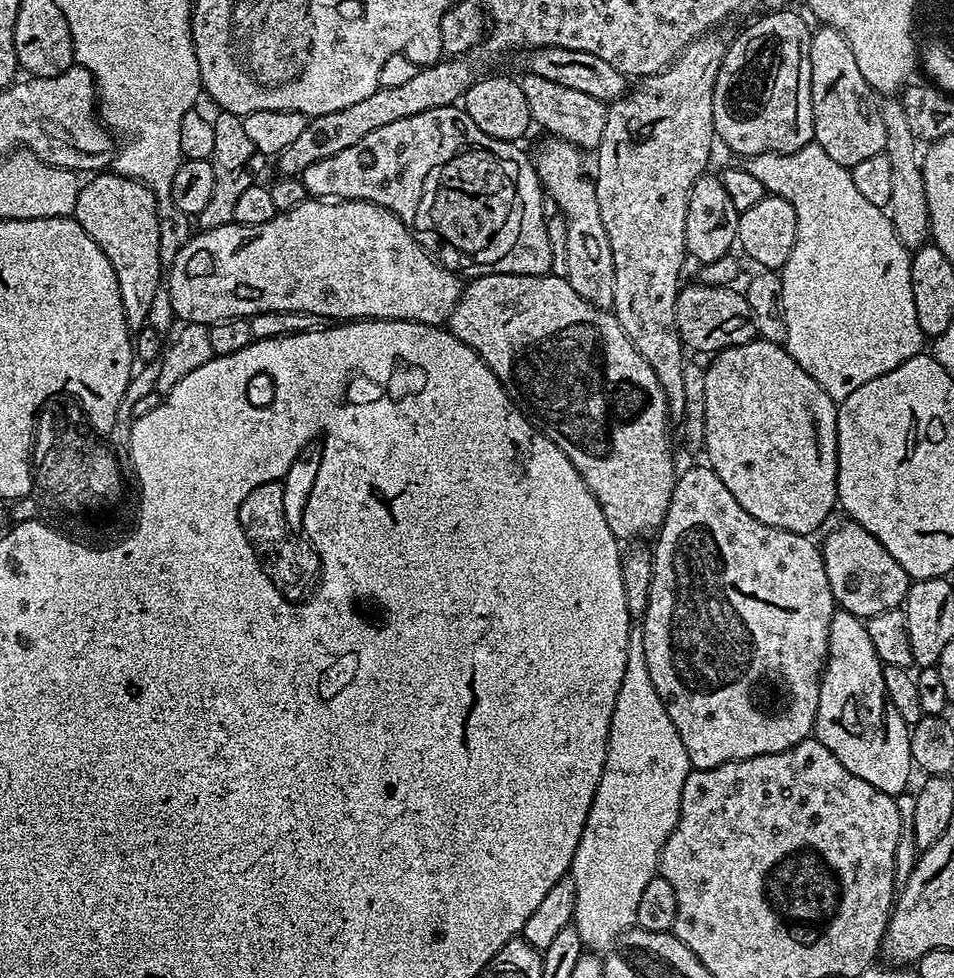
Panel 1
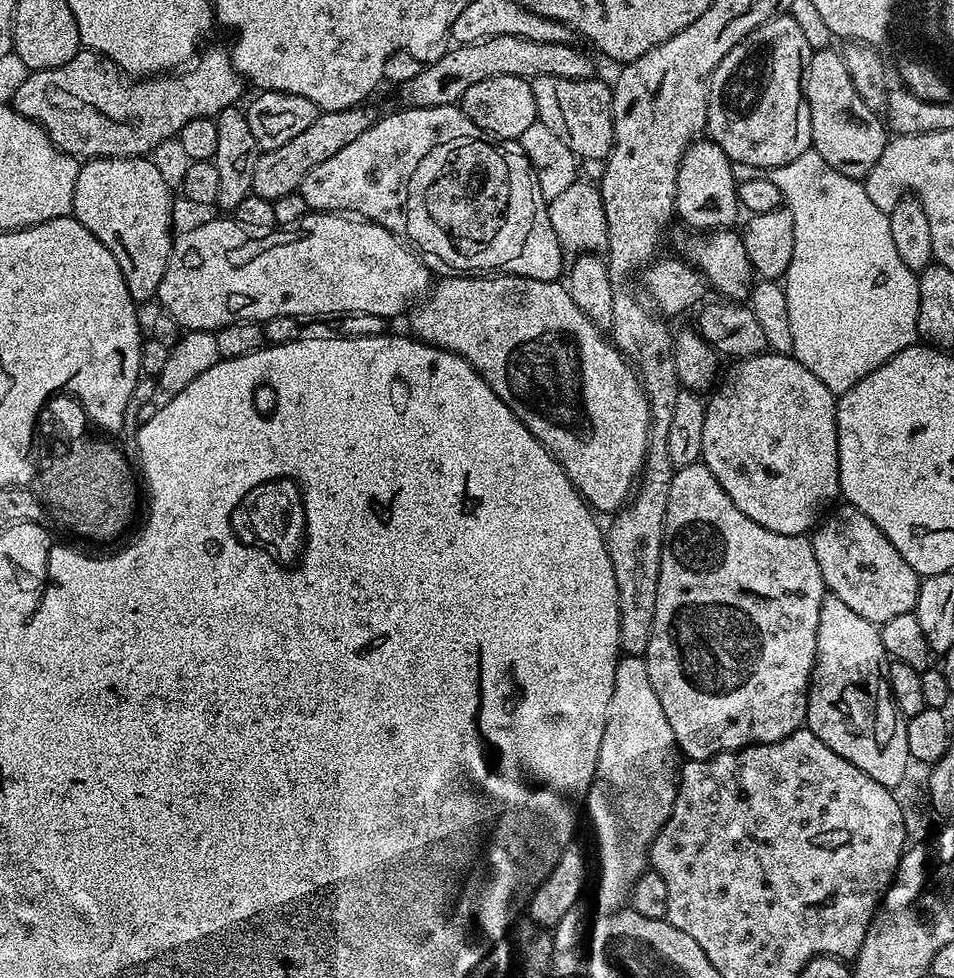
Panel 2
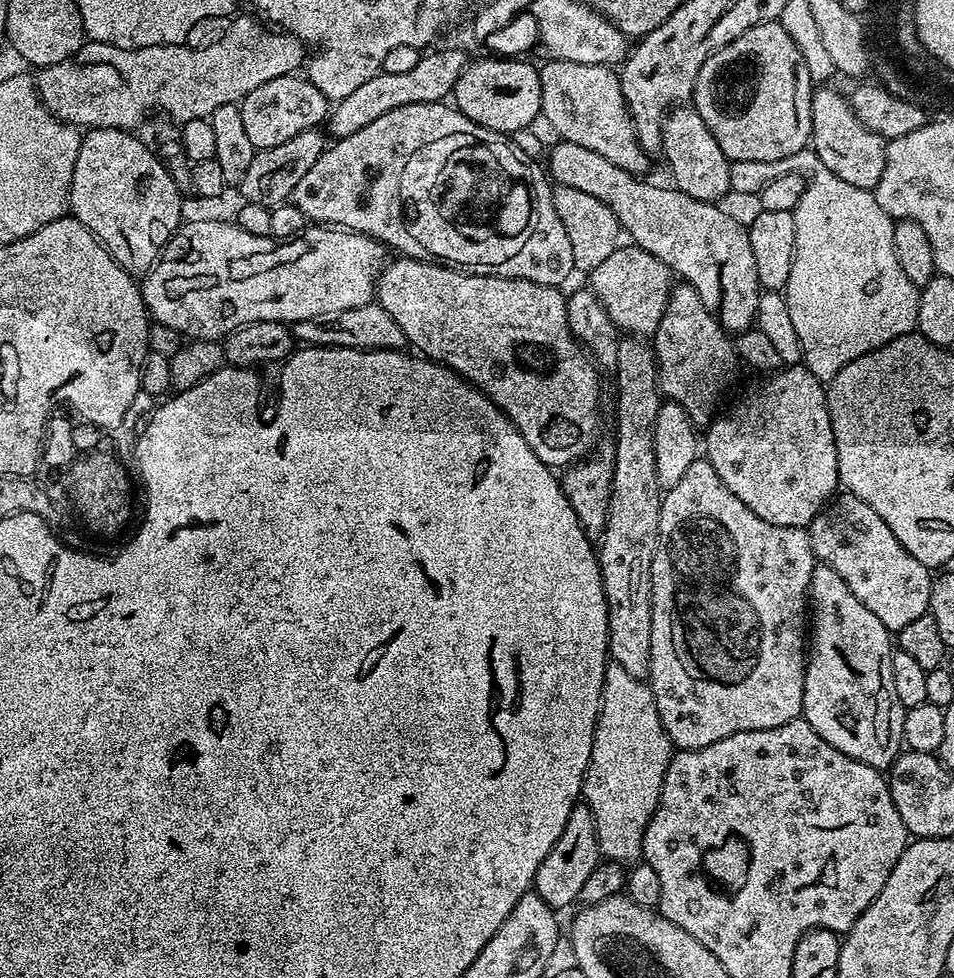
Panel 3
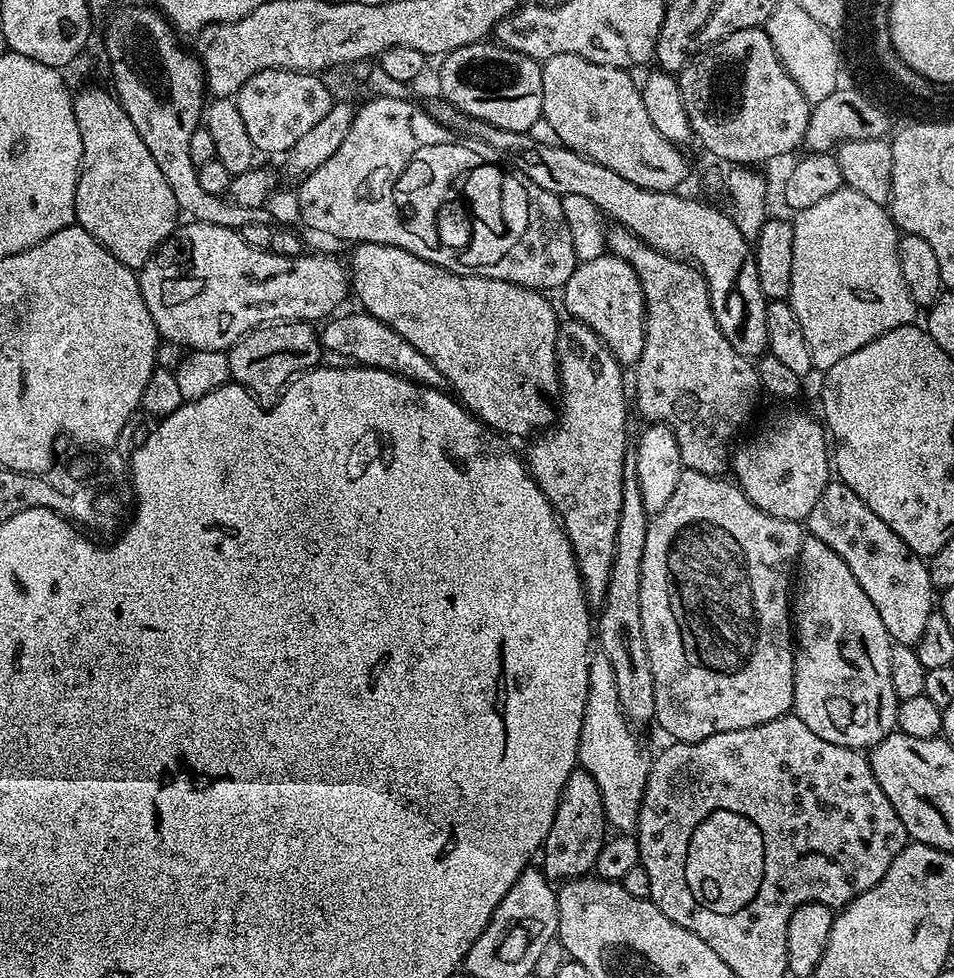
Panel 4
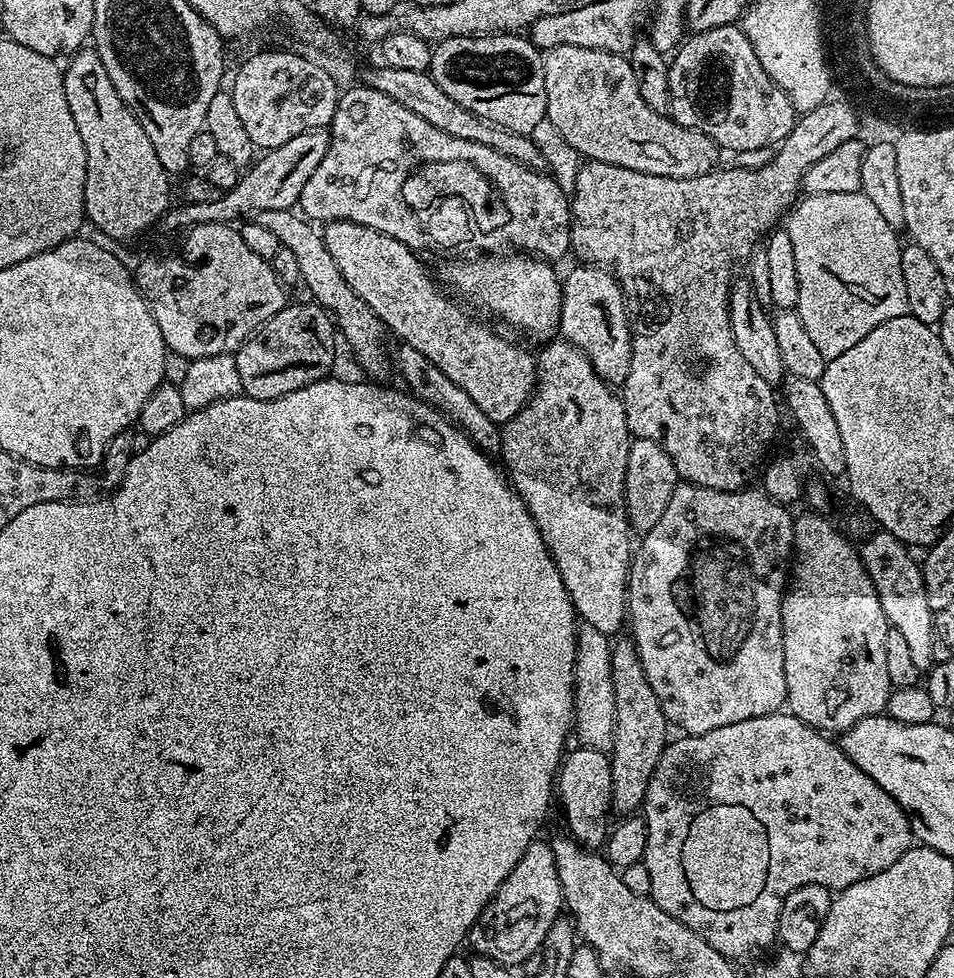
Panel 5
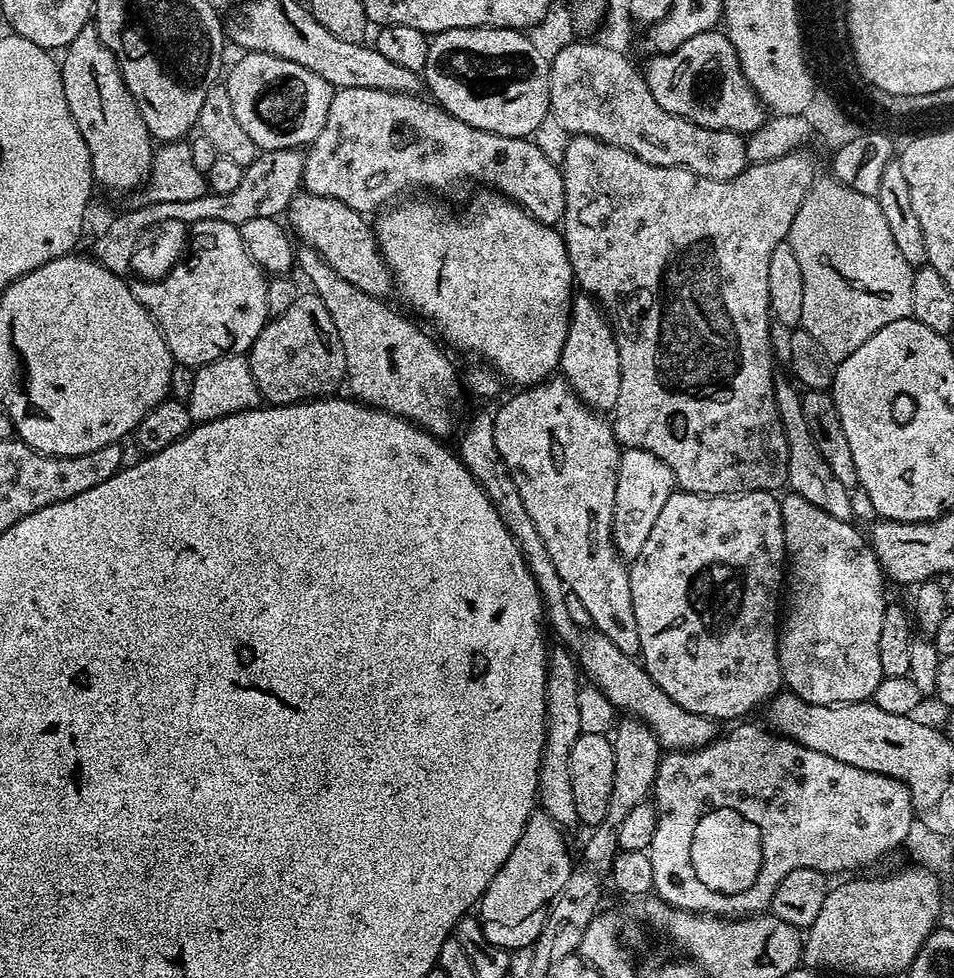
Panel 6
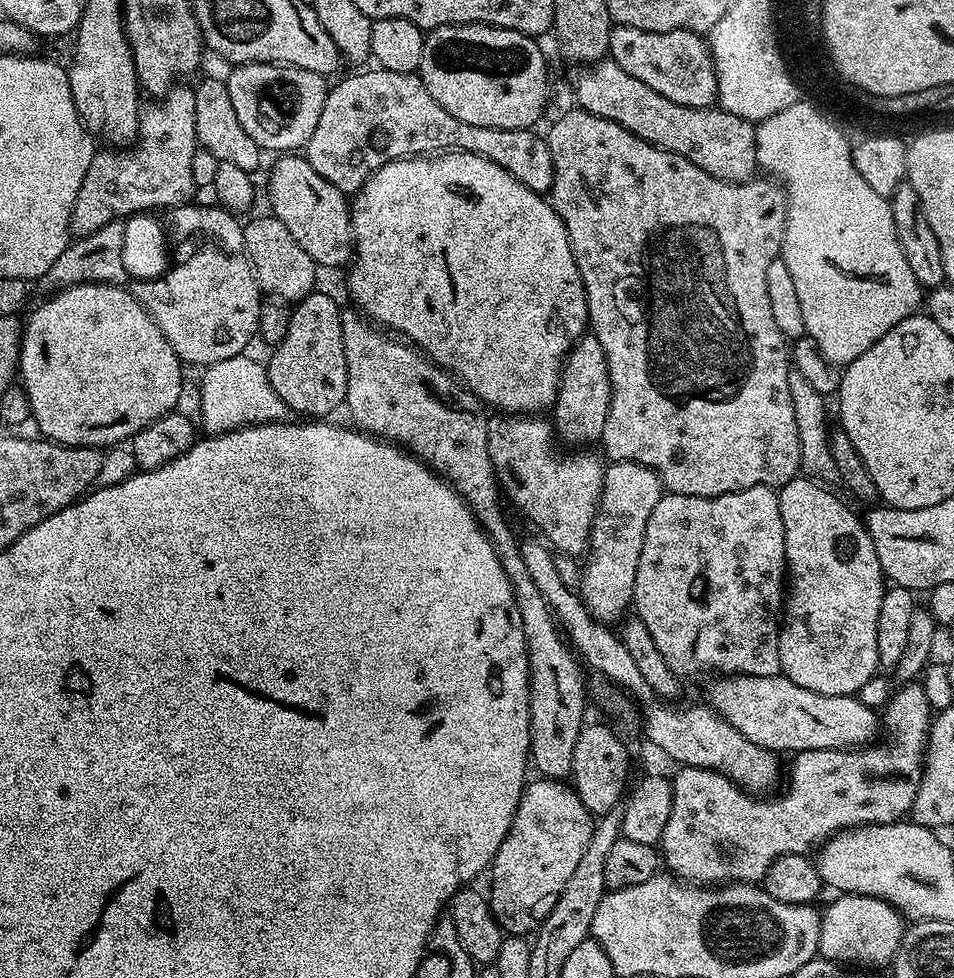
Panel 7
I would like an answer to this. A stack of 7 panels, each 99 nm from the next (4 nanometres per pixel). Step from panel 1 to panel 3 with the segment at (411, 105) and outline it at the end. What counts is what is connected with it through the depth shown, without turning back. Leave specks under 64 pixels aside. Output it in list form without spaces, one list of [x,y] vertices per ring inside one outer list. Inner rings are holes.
[[[314,127],[310,130],[302,130],[302,134],[294,134],[294,138],[282,142],[282,146],[259,149],[254,154],[254,162],[250,162],[250,167],[246,169],[246,178],[242,178],[238,192],[244,195],[243,199],[247,203],[266,206],[270,209],[289,203],[298,182],[302,182],[310,166],[318,162],[325,147],[325,133],[319,127]]]

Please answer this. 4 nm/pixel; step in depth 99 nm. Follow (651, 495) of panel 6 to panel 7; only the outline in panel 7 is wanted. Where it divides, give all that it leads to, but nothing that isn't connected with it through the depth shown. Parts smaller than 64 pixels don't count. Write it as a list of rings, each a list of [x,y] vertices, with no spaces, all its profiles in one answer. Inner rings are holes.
[[[617,460],[605,467],[600,501],[583,561],[584,573],[580,576],[578,587],[588,613],[601,624],[611,625],[611,620],[619,621],[627,608],[629,611],[634,594],[634,578],[638,574],[638,558],[642,558],[646,522],[650,522],[650,514],[654,514],[654,506],[658,506],[661,495],[660,475],[646,466]]]

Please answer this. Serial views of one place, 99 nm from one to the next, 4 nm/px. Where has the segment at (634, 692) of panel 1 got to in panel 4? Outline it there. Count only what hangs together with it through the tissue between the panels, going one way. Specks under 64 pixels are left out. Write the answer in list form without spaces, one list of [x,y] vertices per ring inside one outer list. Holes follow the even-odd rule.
[[[597,651],[592,656],[589,666],[588,693],[586,694],[586,714],[582,718],[582,734],[576,759],[579,767],[594,778],[598,786],[598,794],[602,798],[604,807],[604,818],[609,825],[612,824],[616,830],[632,830],[636,827],[636,820],[640,816],[642,798],[646,790],[648,772],[652,769],[650,752],[640,745],[640,740],[635,736],[633,725],[624,717],[624,711],[618,700],[618,686],[614,682],[614,666],[610,666],[610,658],[606,654]]]

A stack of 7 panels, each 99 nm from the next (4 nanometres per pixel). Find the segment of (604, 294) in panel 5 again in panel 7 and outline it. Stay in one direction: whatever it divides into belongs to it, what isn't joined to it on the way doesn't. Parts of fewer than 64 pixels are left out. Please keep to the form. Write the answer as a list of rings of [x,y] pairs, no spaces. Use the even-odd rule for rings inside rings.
[[[591,334],[576,341],[560,371],[560,388],[556,392],[554,432],[561,441],[572,446],[592,446],[600,439],[610,414],[610,370],[606,366],[606,354],[602,354],[602,342]]]

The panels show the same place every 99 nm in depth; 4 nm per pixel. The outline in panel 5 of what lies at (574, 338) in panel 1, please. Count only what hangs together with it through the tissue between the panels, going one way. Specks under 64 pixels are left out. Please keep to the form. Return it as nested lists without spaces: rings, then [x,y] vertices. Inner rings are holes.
[[[333,220],[325,223],[322,235],[330,250],[330,258],[334,258],[338,270],[342,270],[342,278],[350,282],[350,290],[378,314],[385,329],[397,336],[400,344],[409,344],[418,350],[418,354],[426,354],[450,382],[454,382],[461,390],[466,390],[467,396],[481,408],[491,420],[498,425],[504,425],[507,420],[514,418],[518,410],[532,397],[536,386],[536,357],[530,351],[511,344],[504,336],[499,336],[492,328],[487,328],[480,320],[471,320],[438,285],[432,281],[430,273],[424,269],[411,248],[407,248],[398,238],[390,238],[390,234],[382,234],[378,230],[370,230],[370,226],[358,226],[349,220]]]

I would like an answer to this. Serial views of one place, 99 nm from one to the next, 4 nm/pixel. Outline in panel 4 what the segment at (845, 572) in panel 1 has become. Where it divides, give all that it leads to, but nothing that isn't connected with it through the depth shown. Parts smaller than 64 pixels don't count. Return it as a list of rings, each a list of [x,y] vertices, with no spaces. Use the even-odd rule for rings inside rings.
[[[839,478],[829,479],[821,497],[806,519],[807,535],[818,538],[850,566],[854,578],[858,578],[858,586],[866,590],[866,598],[874,602],[874,610],[878,610],[878,618],[882,618],[882,626],[886,626],[889,636],[897,644],[915,645],[922,638],[922,630],[926,626],[926,618],[934,610],[934,589],[928,573],[928,564],[850,486],[846,486]]]

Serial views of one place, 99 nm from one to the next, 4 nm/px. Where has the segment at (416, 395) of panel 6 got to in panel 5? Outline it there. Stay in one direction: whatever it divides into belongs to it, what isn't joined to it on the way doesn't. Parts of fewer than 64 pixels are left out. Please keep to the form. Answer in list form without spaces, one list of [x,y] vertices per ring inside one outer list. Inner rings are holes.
[[[287,208],[286,210],[262,210],[257,212],[254,222],[258,226],[266,226],[278,237],[278,242],[286,250],[294,253],[298,261],[298,267],[302,270],[303,287],[308,287],[308,292],[313,301],[319,304],[329,316],[334,318],[334,323],[339,335],[348,343],[354,359],[360,363],[360,368],[365,372],[365,377],[380,378],[390,372],[390,348],[384,345],[386,329],[384,323],[350,290],[350,282],[342,278],[342,270],[330,258],[330,250],[326,246],[321,229],[313,221],[305,218],[299,211]]]

